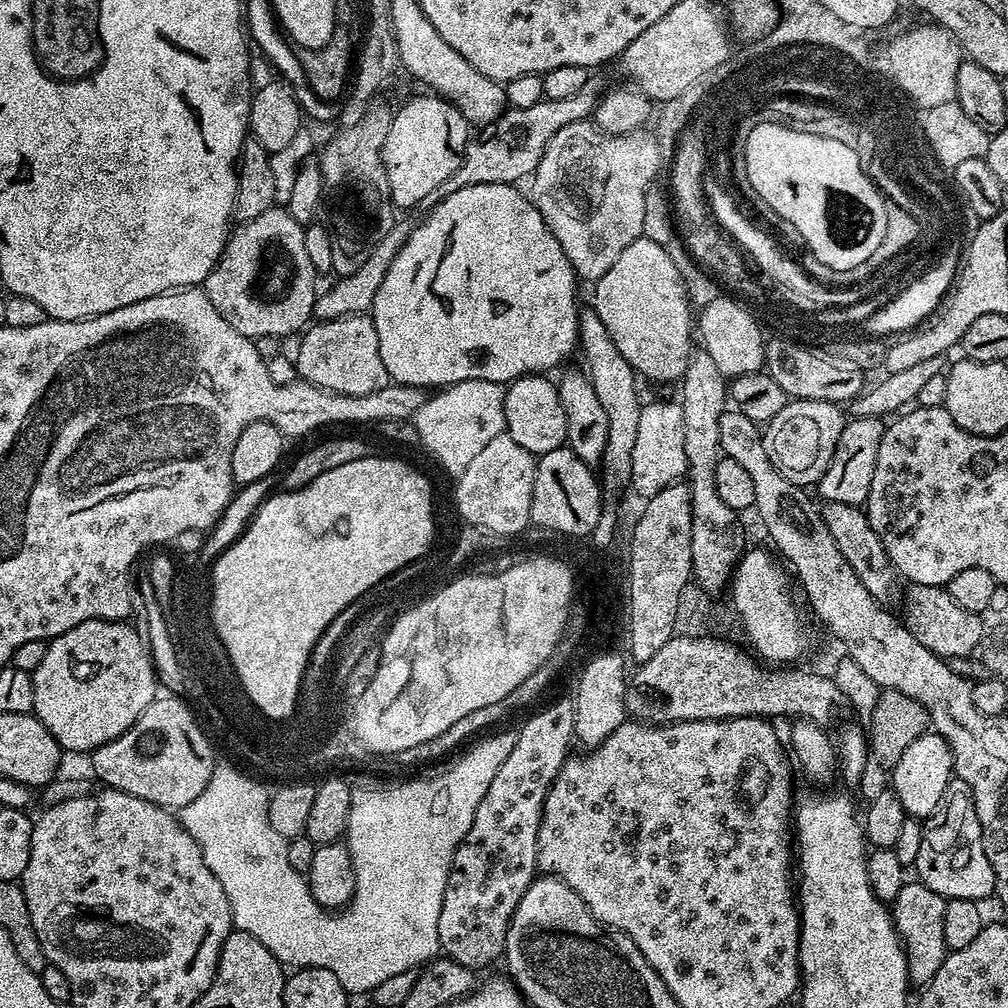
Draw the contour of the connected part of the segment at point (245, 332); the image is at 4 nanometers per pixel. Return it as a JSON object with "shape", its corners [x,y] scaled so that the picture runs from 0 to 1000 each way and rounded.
{"shape":[[[272,204],[251,218],[243,218],[238,227],[231,229],[222,241],[218,259],[210,266],[200,283],[203,292],[212,300],[212,308],[241,333],[293,334],[311,316],[310,308],[315,293],[315,272],[308,260],[300,223],[286,211],[285,205]]]}

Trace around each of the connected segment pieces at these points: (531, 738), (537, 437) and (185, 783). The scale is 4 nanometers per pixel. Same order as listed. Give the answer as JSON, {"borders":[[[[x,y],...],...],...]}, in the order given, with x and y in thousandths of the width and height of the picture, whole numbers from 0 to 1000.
{"borders":[[[[563,692],[530,707],[517,720],[516,727],[511,727],[510,744],[506,744],[494,768],[490,768],[490,776],[486,776],[482,792],[474,796],[474,804],[470,804],[470,815],[466,815],[466,823],[448,852],[442,887],[438,891],[438,907],[435,907],[435,931],[443,951],[469,962],[477,962],[483,956],[488,956],[491,952],[493,955],[497,951],[506,911],[514,895],[518,895],[518,887],[522,887],[522,883],[534,869],[534,819],[540,793],[544,781],[548,779],[548,773],[565,749],[563,737],[568,737],[568,734],[569,704],[567,694]]],[[[540,371],[516,373],[503,382],[500,390],[502,431],[533,454],[551,444],[561,443],[562,440],[562,410],[558,407],[552,381],[544,376]]],[[[160,689],[141,704],[137,716],[133,716],[125,728],[97,740],[90,747],[90,769],[96,775],[99,773],[98,777],[104,782],[133,788],[133,792],[153,796],[158,802],[181,804],[192,796],[192,792],[204,784],[216,751],[210,747],[211,735],[202,731],[197,716],[186,700],[174,689]]]]}

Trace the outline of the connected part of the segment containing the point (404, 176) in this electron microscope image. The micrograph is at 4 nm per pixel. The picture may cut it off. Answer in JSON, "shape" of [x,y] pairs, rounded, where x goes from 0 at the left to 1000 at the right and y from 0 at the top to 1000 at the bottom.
{"shape":[[[421,93],[405,99],[396,108],[390,110],[387,129],[383,133],[383,141],[379,145],[379,161],[383,169],[383,181],[387,185],[387,196],[394,207],[409,206],[420,200],[424,194],[433,194],[435,185],[454,169],[466,138],[466,124],[446,99],[436,93]]]}

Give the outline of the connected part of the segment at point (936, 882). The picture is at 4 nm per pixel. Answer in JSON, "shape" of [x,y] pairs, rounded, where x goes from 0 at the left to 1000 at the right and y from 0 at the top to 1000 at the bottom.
{"shape":[[[944,773],[938,780],[937,791],[933,793],[933,799],[920,811],[919,817],[917,838],[911,843],[907,858],[907,864],[913,868],[910,869],[912,876],[940,893],[972,895],[975,889],[983,890],[988,883],[988,868],[978,851],[964,782],[958,780],[958,776]]]}

